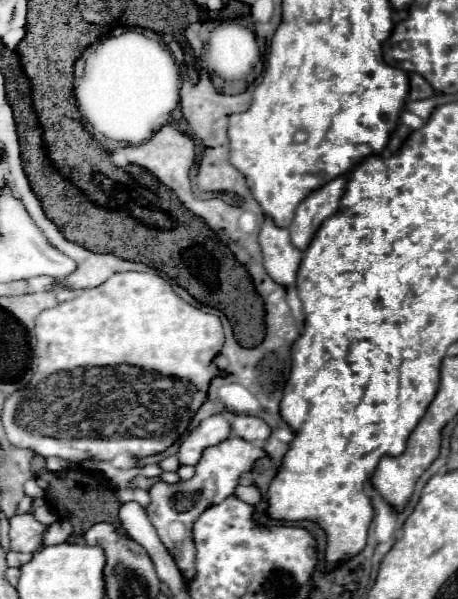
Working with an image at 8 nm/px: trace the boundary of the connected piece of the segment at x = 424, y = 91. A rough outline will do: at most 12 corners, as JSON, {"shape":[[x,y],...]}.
{"shape":[[417,73],[411,75],[409,99],[427,99],[435,91]]}

